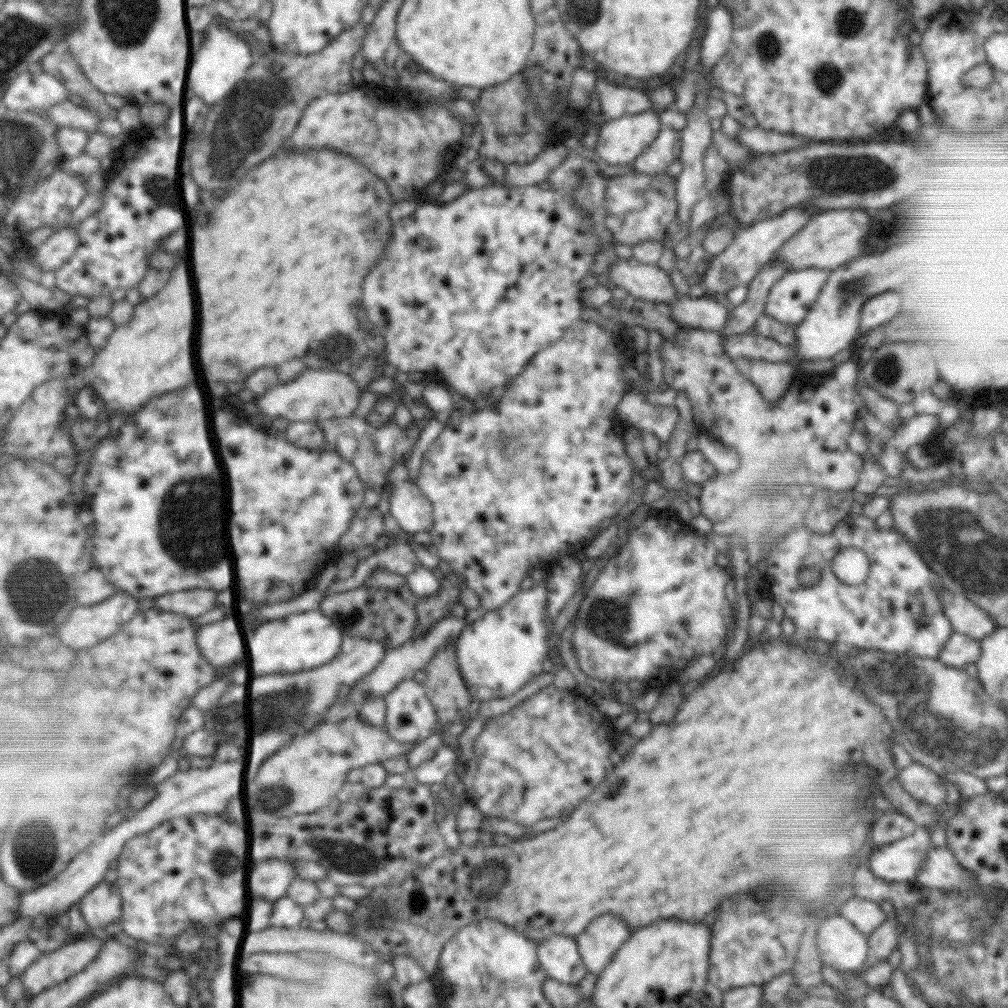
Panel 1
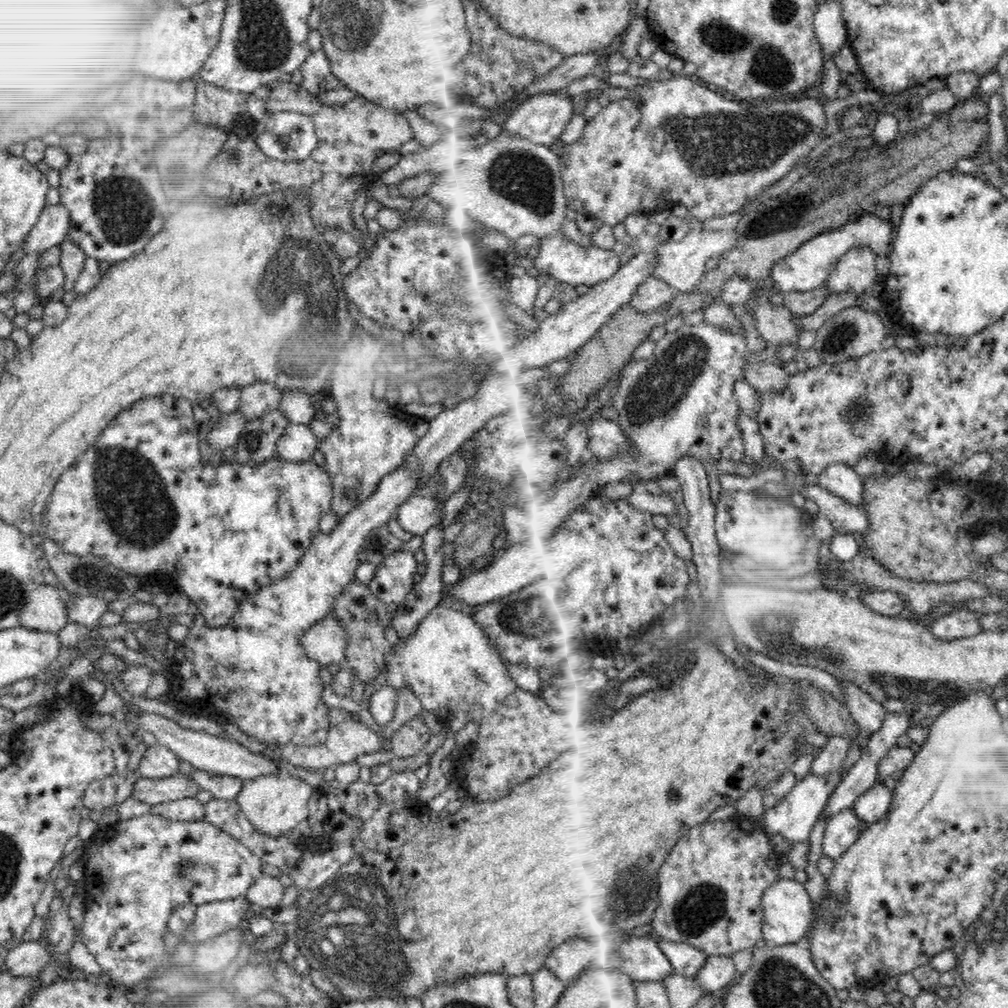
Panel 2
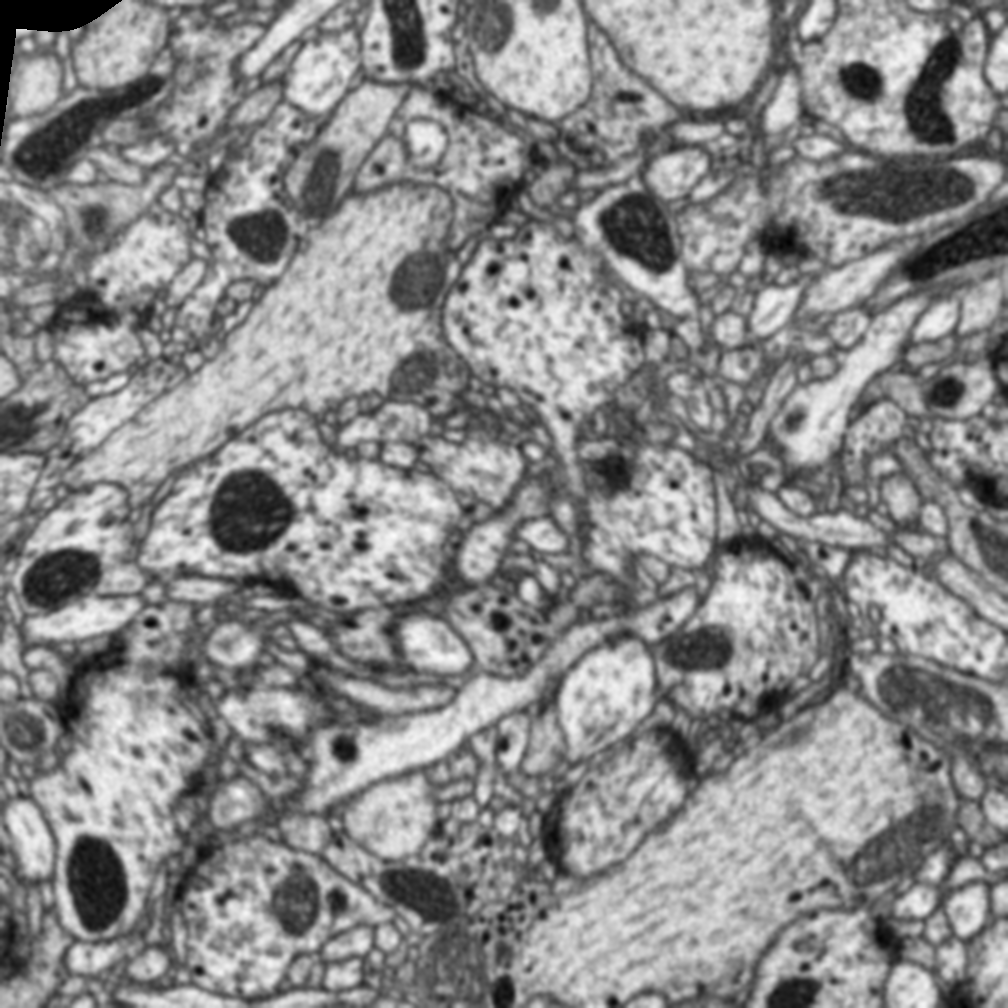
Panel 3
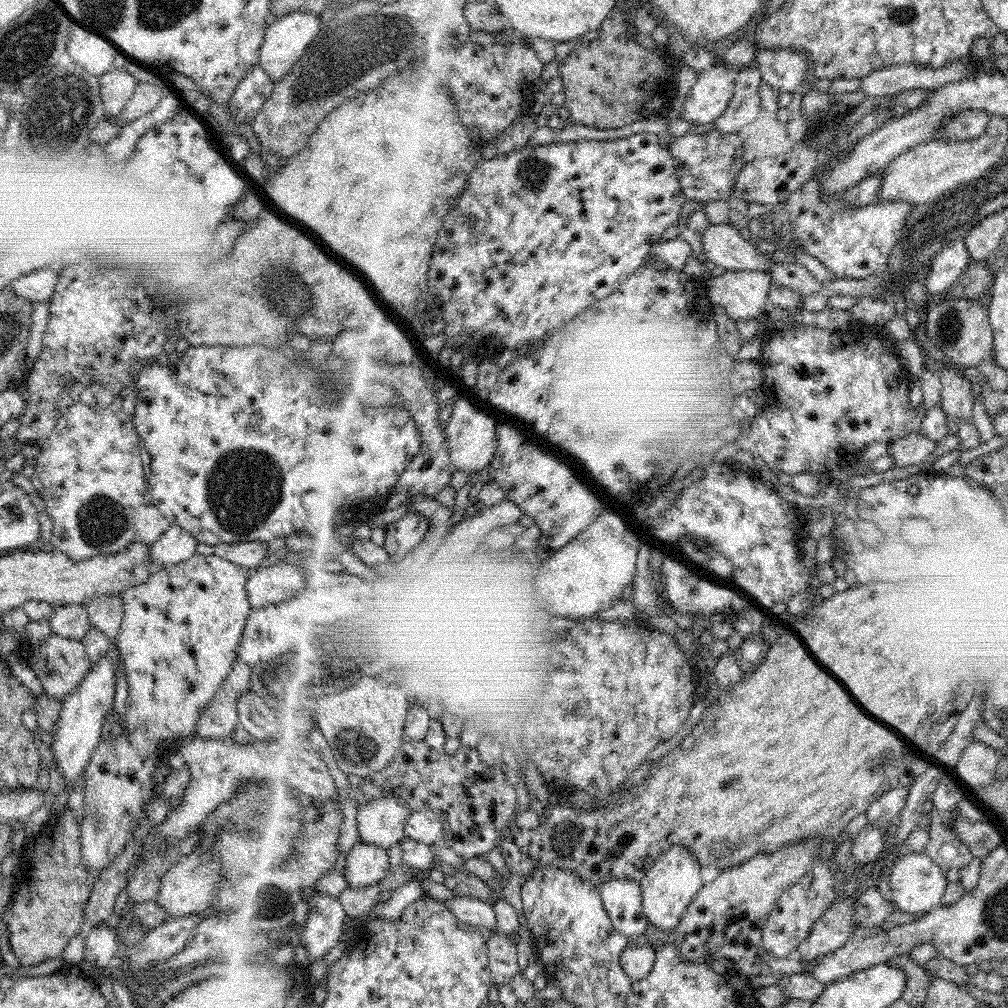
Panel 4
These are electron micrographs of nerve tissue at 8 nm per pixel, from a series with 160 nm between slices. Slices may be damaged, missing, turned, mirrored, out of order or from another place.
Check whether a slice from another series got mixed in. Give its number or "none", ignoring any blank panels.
none

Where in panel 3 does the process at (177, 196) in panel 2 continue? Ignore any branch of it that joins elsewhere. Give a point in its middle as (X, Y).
(325, 171)

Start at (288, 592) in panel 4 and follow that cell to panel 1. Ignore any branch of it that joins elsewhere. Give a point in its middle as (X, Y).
(224, 643)

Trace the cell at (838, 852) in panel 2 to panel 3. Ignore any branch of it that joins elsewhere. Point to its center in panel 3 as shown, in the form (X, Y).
(968, 910)

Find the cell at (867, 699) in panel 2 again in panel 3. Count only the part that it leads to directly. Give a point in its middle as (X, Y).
(1000, 811)

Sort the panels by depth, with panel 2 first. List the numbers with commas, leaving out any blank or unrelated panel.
2, 3, 1, 4

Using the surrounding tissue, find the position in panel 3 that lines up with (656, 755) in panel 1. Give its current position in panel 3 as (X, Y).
(735, 797)

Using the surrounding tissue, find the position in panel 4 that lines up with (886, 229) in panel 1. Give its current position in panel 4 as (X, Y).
(953, 174)

